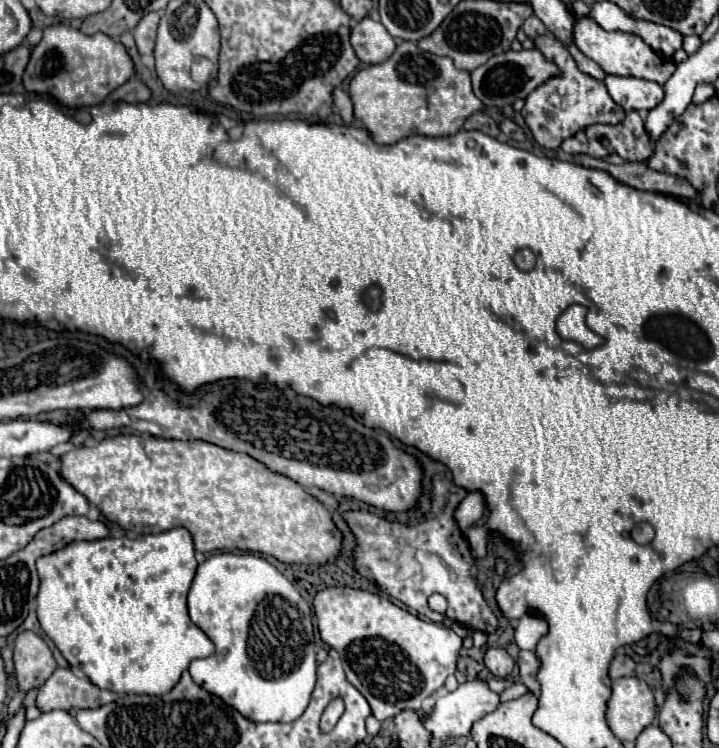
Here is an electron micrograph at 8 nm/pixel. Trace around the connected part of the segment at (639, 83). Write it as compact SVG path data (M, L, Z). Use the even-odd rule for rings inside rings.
M606 75L604 79L608 93L612 99L624 109L624 111L650 111L654 109L662 97L664 89L646 79L636 79L636 77L618 77L618 75Z

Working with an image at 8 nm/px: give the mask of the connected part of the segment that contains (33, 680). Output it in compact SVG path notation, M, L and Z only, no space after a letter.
M22 631L14 641L14 669L20 689L8 703L8 715L14 715L20 709L28 689L42 685L52 675L56 661L42 637L32 631Z

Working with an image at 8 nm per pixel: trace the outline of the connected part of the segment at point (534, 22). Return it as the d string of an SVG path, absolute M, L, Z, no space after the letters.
M530 15L530 17L524 21L522 29L524 29L524 33L526 33L528 37L532 37L532 39L538 37L538 35L546 35L546 33L548 33L546 25L544 25L536 15Z

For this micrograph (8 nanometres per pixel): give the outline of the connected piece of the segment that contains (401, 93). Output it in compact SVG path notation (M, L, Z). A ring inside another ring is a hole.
M402 41L398 43L396 51L390 59L378 65L368 65L360 69L352 81L348 95L354 103L354 119L360 121L360 125L372 135L374 143L396 143L408 135L426 135L426 137L444 137L454 135L462 123L476 111L482 111L482 103L472 93L470 85L470 73L460 71L454 67L452 59L438 57L432 53L422 53L416 43Z

